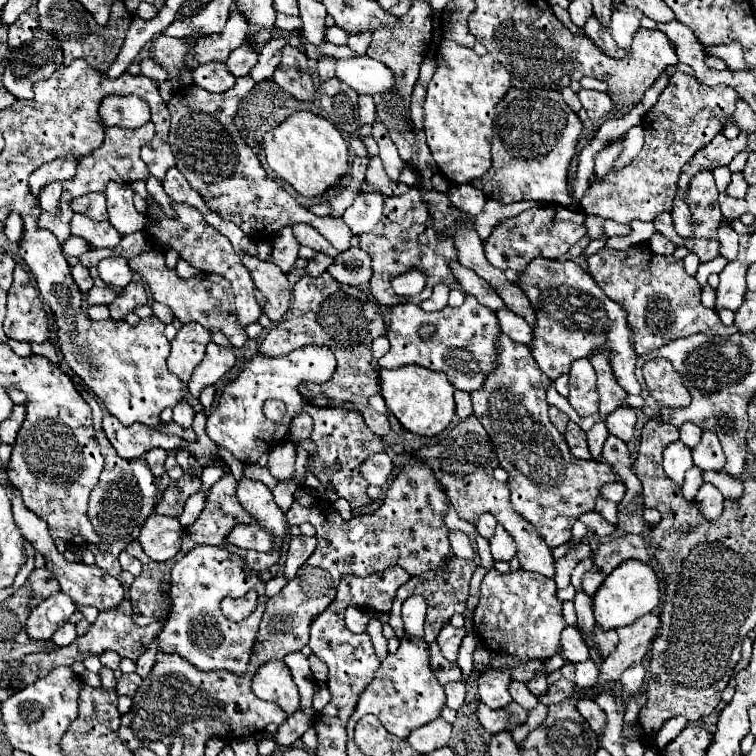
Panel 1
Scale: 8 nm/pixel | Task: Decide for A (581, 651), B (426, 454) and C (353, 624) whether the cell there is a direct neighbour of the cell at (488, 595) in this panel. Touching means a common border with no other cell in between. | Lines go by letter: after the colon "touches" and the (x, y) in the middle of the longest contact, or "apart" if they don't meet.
A: touches (560, 640)
B: touches (536, 572)
C: apart

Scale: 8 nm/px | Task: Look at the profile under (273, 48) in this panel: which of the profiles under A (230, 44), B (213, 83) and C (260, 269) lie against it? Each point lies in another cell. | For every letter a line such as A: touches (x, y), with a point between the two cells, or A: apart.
A: apart
B: apart
C: apart

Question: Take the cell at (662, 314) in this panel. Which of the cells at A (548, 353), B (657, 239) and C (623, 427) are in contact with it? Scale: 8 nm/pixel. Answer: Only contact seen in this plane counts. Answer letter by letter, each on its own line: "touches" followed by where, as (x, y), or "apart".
A: touches (613, 300)
B: touches (656, 253)
C: apart

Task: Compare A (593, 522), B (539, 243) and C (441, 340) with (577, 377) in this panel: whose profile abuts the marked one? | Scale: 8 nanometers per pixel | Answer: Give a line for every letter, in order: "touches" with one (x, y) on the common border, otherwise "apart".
A: apart
B: apart
C: apart

